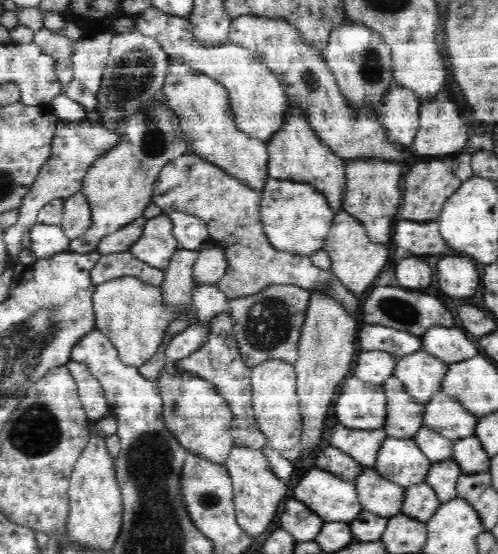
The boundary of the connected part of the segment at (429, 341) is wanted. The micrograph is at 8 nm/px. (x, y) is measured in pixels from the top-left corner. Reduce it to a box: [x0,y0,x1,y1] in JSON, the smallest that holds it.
[421,327,480,365]

